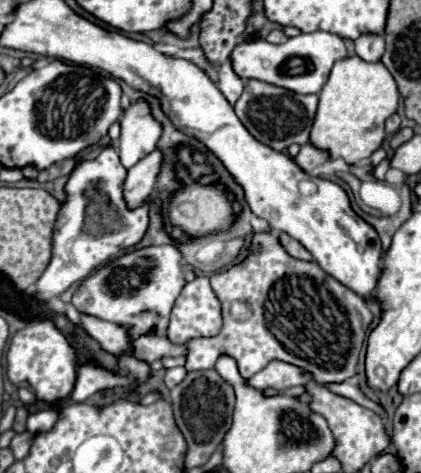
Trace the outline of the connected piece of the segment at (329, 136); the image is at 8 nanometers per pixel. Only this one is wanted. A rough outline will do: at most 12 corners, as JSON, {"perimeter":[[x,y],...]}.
{"perimeter":[[382,62],[334,64],[310,142],[370,158],[396,112]]}

